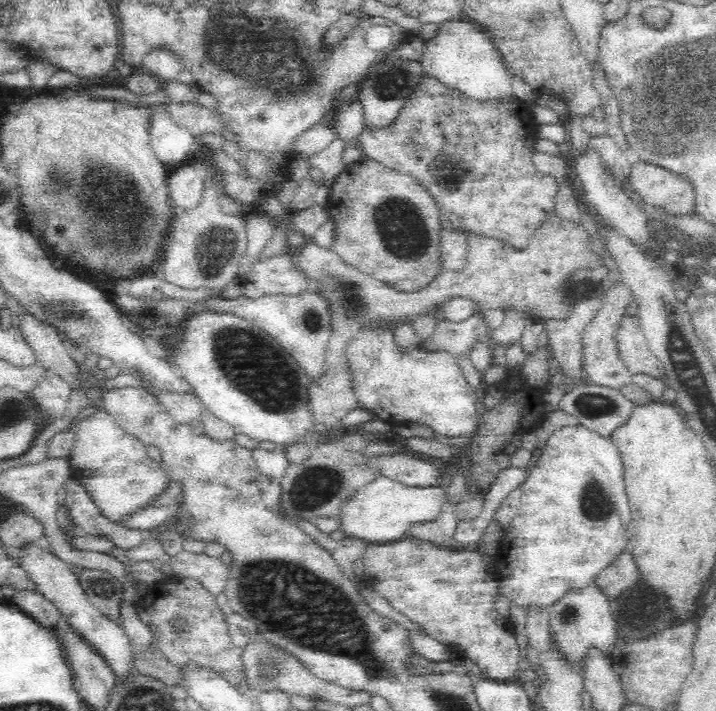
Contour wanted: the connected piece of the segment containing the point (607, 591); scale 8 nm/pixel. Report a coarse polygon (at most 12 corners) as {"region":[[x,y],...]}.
{"region":[[632,556],[600,574],[594,588],[612,602],[640,580]]}

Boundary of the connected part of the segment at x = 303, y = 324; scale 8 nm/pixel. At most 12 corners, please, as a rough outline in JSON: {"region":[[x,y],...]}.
{"region":[[320,292],[208,294],[188,316],[228,314],[272,336],[316,378],[332,334]]}

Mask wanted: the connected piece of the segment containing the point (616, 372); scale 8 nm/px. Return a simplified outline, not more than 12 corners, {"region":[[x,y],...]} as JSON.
{"region":[[622,282],[584,332],[592,386],[622,392],[634,376],[618,358],[616,330],[634,296]]}

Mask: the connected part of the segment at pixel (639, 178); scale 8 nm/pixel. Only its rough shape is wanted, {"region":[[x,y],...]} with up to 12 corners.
{"region":[[650,162],[632,186],[672,216],[696,212],[696,182]]}

